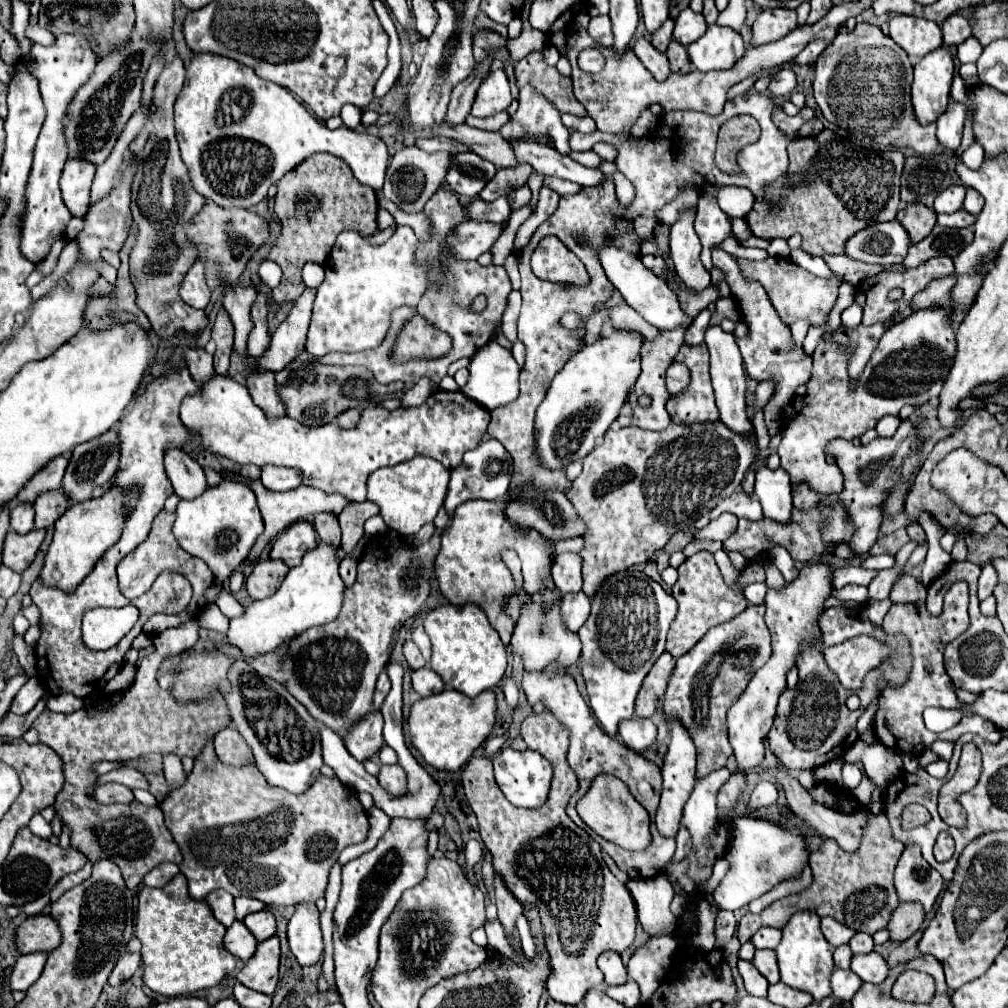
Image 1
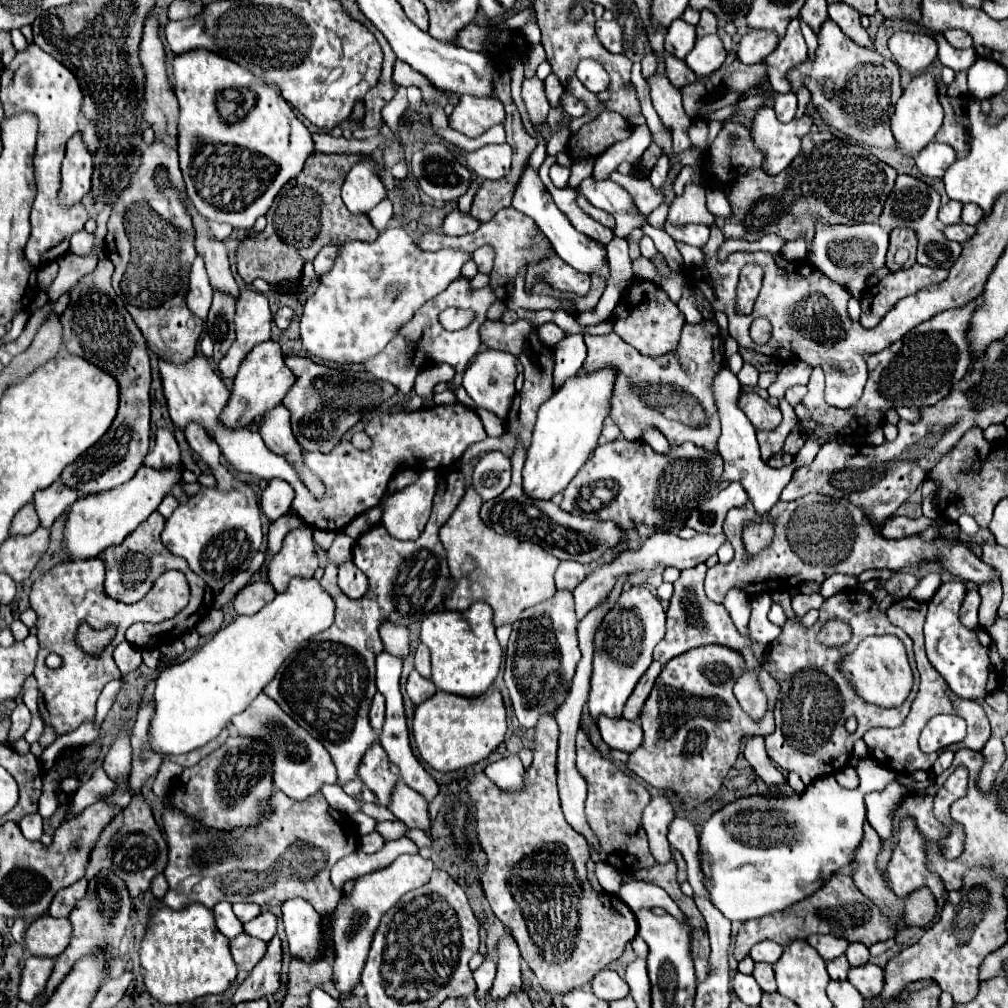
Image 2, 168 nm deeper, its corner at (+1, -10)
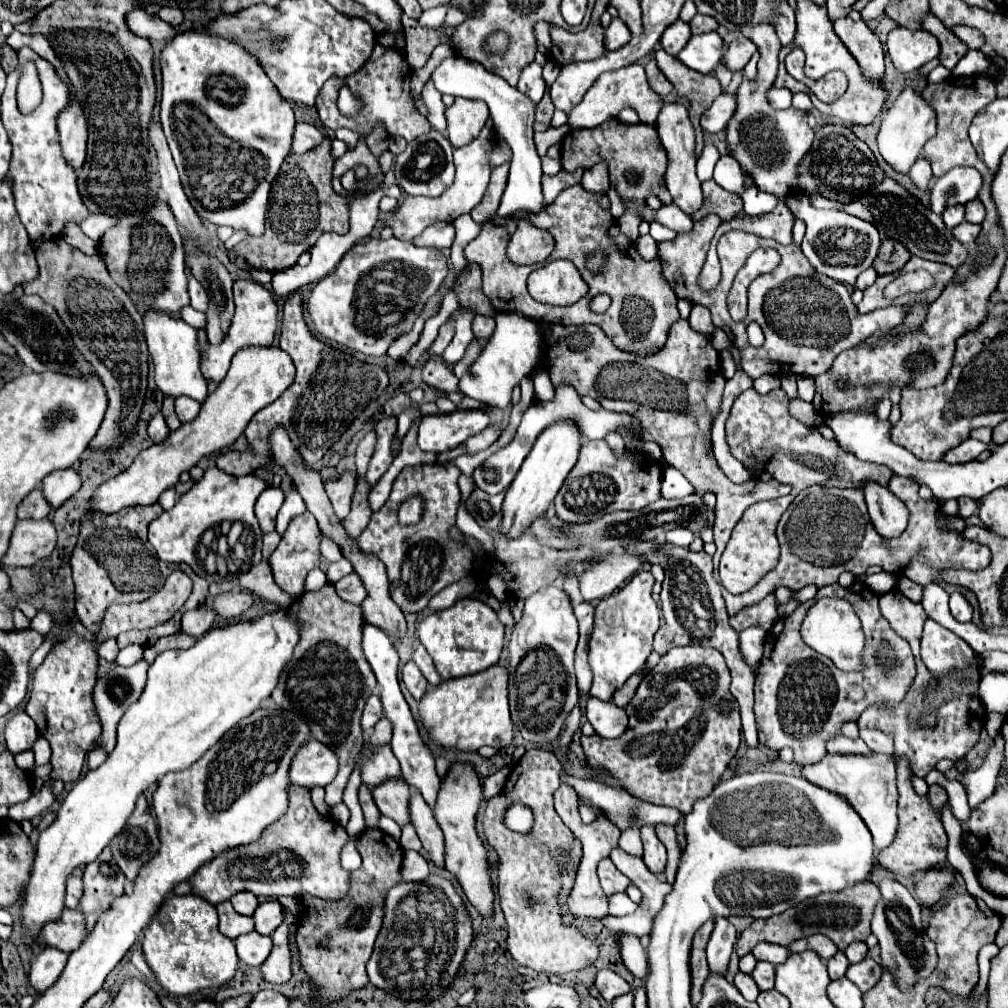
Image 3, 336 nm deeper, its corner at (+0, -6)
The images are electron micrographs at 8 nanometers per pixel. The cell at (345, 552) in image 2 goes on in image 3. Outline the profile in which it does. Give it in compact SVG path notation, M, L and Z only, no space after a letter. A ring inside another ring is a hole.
M341 558L341 560L337 560L337 562L331 562L331 564L329 564L329 570L327 570L329 582L335 584L339 578L343 578L345 574L349 574L351 568L353 568L353 564L351 564L349 560L345 560L345 558Z

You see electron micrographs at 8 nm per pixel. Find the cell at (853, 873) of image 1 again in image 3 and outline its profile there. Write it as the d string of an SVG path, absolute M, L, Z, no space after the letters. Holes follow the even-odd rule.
M859 882L857 886L845 888L841 892L823 892L819 896L815 896L813 900L805 900L801 904L797 904L795 908L785 910L783 914L765 918L765 920L753 920L753 924L749 924L739 940L737 940L737 954L745 956L747 952L751 952L759 942L773 942L773 944L781 944L781 946L789 946L793 940L799 938L807 938L813 934L825 934L827 938L831 938L839 950L845 950L851 942L857 940L867 940L867 936L871 934L871 916L873 916L873 908L879 900L879 888L873 882Z

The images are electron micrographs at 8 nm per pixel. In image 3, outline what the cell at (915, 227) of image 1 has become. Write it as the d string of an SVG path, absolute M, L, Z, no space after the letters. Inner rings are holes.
M883 238L879 256L875 258L873 266L875 266L877 274L899 272L909 258L911 258L911 254L909 254L909 250L907 250L903 244L899 244L899 242L893 240L893 238Z

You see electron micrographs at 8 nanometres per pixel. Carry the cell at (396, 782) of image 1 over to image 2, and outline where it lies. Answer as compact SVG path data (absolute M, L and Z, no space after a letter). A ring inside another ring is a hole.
M404 782L396 784L396 790L392 792L388 808L408 828L418 828L422 832L428 832L430 828L428 802L420 794L416 794L412 788L408 788Z

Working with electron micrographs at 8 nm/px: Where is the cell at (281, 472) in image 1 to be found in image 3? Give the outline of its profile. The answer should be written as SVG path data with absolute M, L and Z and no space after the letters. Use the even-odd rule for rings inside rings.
M269 486L267 490L263 490L263 494L257 498L255 514L257 514L257 520L259 520L263 532L275 530L275 516L279 512L283 500L285 500L283 490L275 488L275 486Z

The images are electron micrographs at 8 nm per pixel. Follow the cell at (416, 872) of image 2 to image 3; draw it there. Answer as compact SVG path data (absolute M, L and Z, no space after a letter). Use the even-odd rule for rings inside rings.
M403 850L401 876L403 882L421 882L429 876L429 862L415 850Z

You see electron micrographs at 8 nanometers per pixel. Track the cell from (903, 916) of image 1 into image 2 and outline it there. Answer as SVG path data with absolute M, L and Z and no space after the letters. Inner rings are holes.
M926 886L908 894L908 898L906 898L908 928L926 926L934 918L934 914L936 914L936 898L932 896L932 892Z

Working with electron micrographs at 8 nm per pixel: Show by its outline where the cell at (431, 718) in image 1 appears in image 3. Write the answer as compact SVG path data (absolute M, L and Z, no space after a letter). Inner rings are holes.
M499 664L481 674L443 680L419 700L421 724L429 730L429 738L441 748L459 752L477 752L481 746L509 746L513 740L513 722L507 704L507 682L507 668Z

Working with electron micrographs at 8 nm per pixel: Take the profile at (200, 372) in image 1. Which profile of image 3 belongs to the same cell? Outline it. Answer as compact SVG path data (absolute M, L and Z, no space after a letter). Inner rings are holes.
M157 198L153 206L141 212L119 216L117 224L103 234L99 252L113 282L129 294L141 314L147 310L165 310L179 316L179 310L189 306L183 238L165 200Z

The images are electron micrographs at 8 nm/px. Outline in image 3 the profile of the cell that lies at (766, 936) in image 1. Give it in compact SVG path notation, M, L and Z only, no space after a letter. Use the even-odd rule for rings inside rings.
M761 942L753 948L753 956L757 960L765 960L765 962L771 962L771 964L783 964L789 956L789 948L785 946L777 946L777 944L767 944L767 942Z

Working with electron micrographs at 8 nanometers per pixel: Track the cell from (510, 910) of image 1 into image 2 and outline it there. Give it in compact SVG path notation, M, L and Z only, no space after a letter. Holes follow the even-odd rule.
M508 930L504 932L500 944L498 944L498 952L500 952L500 960L498 960L498 972L494 978L494 984L490 988L490 996L492 1000L504 1000L510 994L520 992L520 952L518 946L512 938L512 934L508 934Z

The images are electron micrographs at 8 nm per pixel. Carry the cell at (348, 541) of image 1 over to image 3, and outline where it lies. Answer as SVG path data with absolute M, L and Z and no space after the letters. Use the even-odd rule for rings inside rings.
M353 572L343 576L341 580L337 580L335 582L335 590L343 600L347 600L351 604L361 604L365 600L365 596L367 596L367 590L365 590L363 582Z

